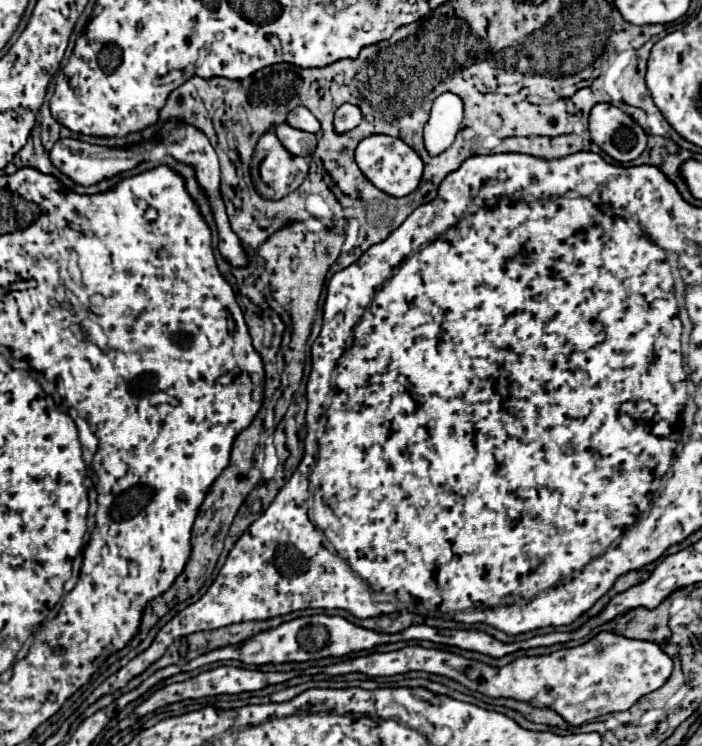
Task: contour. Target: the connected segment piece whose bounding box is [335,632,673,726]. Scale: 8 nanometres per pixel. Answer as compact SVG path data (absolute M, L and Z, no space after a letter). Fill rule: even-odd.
M599 632L575 648L563 648L545 656L521 656L503 668L493 668L447 650L429 650L423 646L405 646L387 654L367 654L335 664L335 676L349 672L395 676L411 670L451 678L465 688L491 698L513 698L529 702L535 708L551 708L567 724L581 726L597 716L629 710L641 696L661 688L671 676L673 660L655 642L631 640L613 632Z

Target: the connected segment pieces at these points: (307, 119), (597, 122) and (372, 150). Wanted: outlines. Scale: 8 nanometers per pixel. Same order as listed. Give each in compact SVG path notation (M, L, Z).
M297 106L293 108L289 114L287 114L287 120L285 120L291 128L297 128L297 130L303 130L303 132L319 132L319 122L317 118L305 108L305 106Z
M595 104L589 116L593 142L617 162L635 160L647 144L643 128L623 110L611 104Z
M375 134L361 140L355 150L355 162L361 168L361 172L367 176L367 180L371 180L379 190L395 198L407 196L413 190L417 190L423 176L421 156L411 146L407 146L401 138L393 138L385 134Z

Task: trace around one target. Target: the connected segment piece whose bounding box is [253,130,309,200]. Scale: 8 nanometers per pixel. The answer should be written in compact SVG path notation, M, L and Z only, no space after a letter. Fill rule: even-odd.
M275 130L265 132L255 148L253 166L263 172L263 188L273 192L263 192L265 198L279 200L301 186L307 176L307 160L293 156L277 138Z

